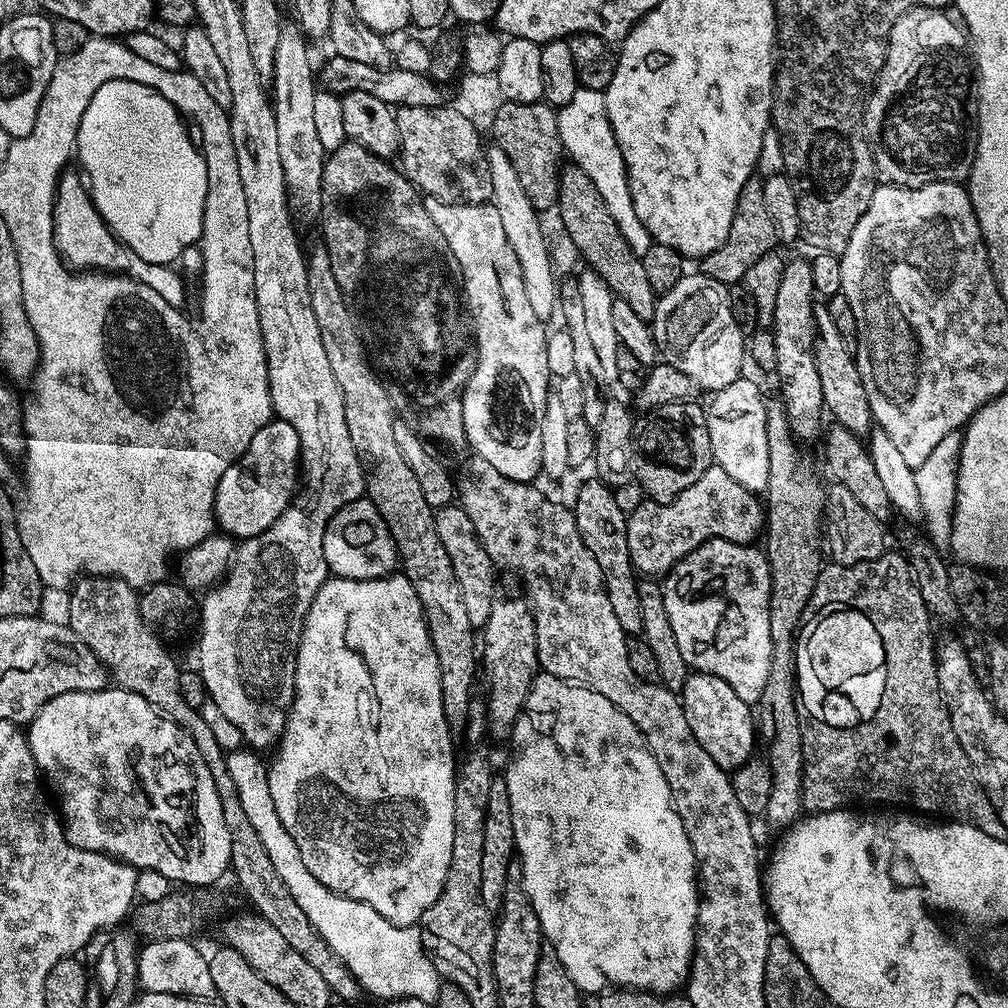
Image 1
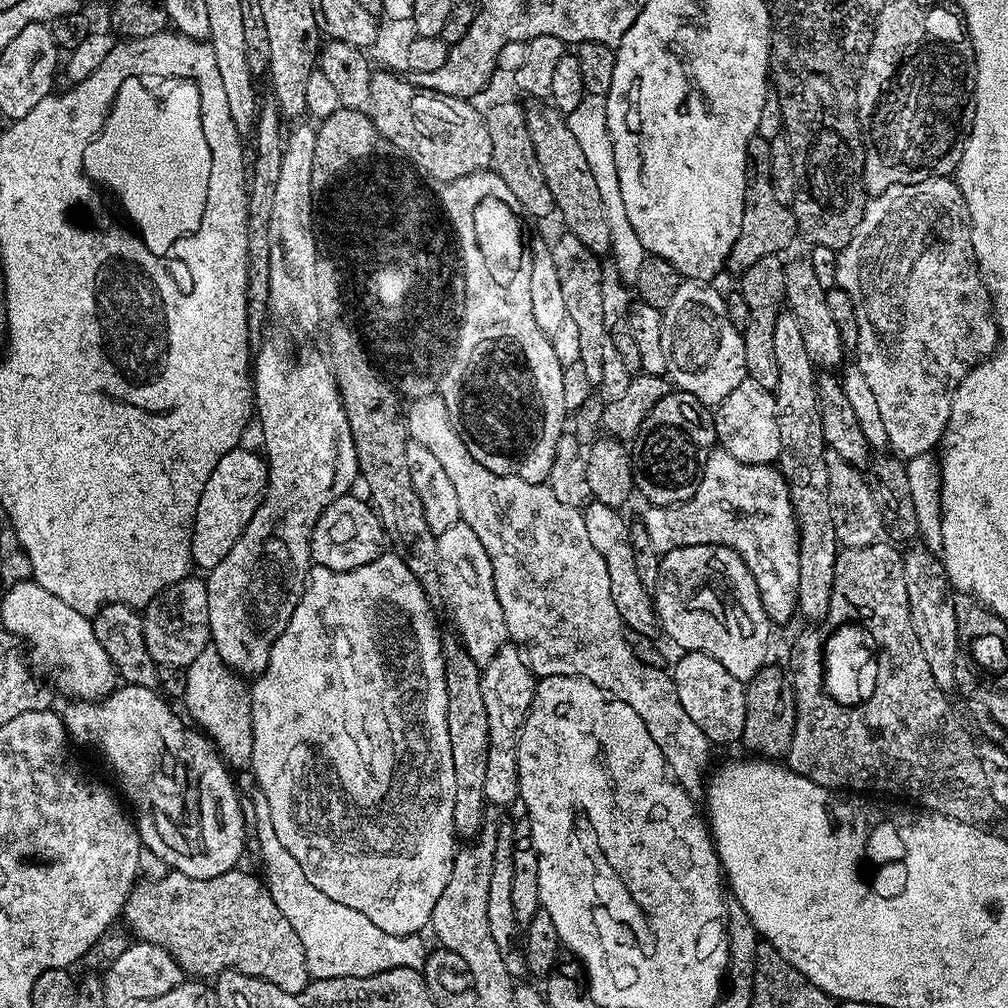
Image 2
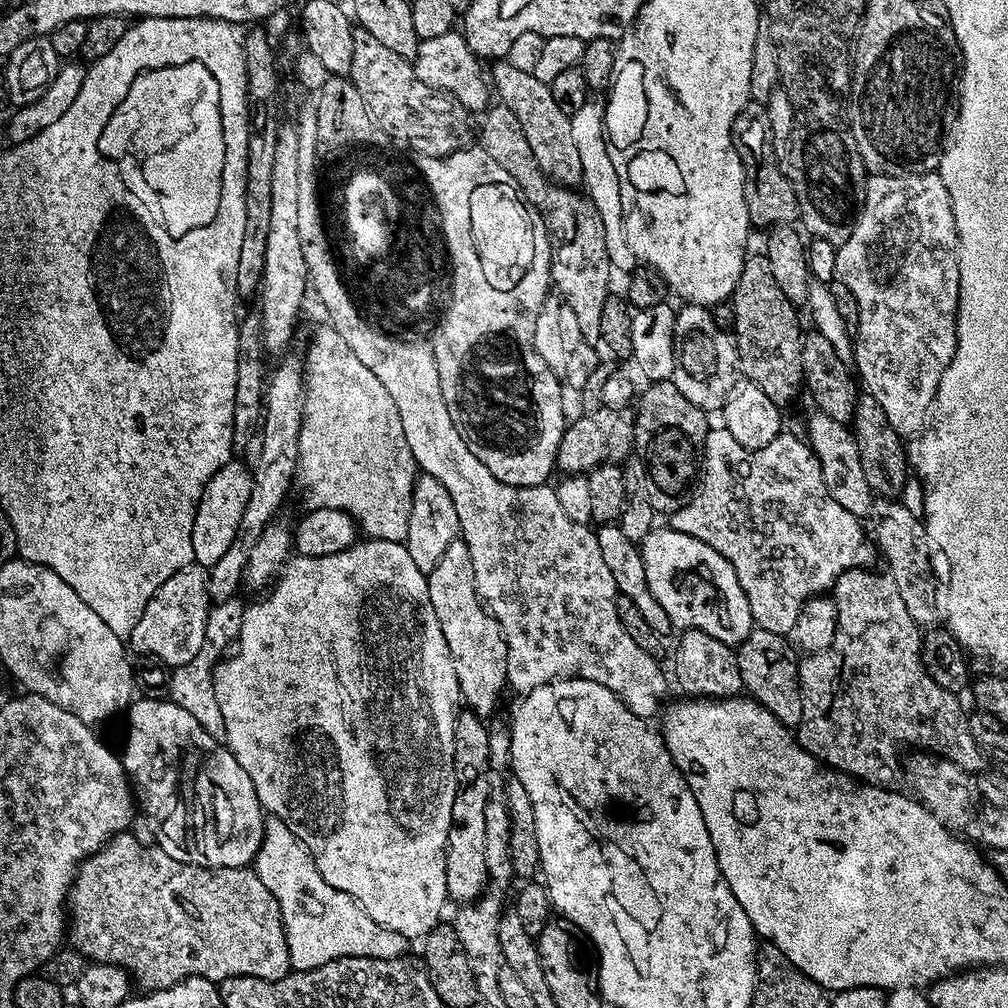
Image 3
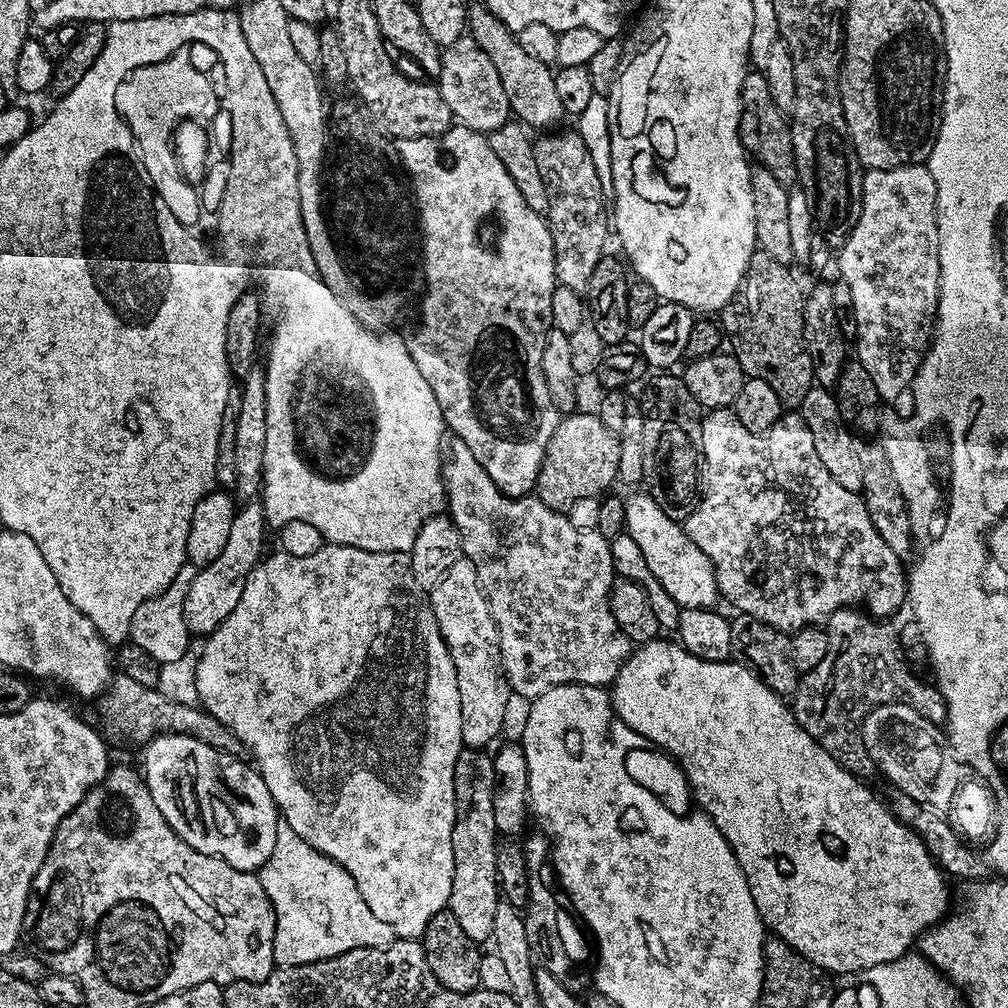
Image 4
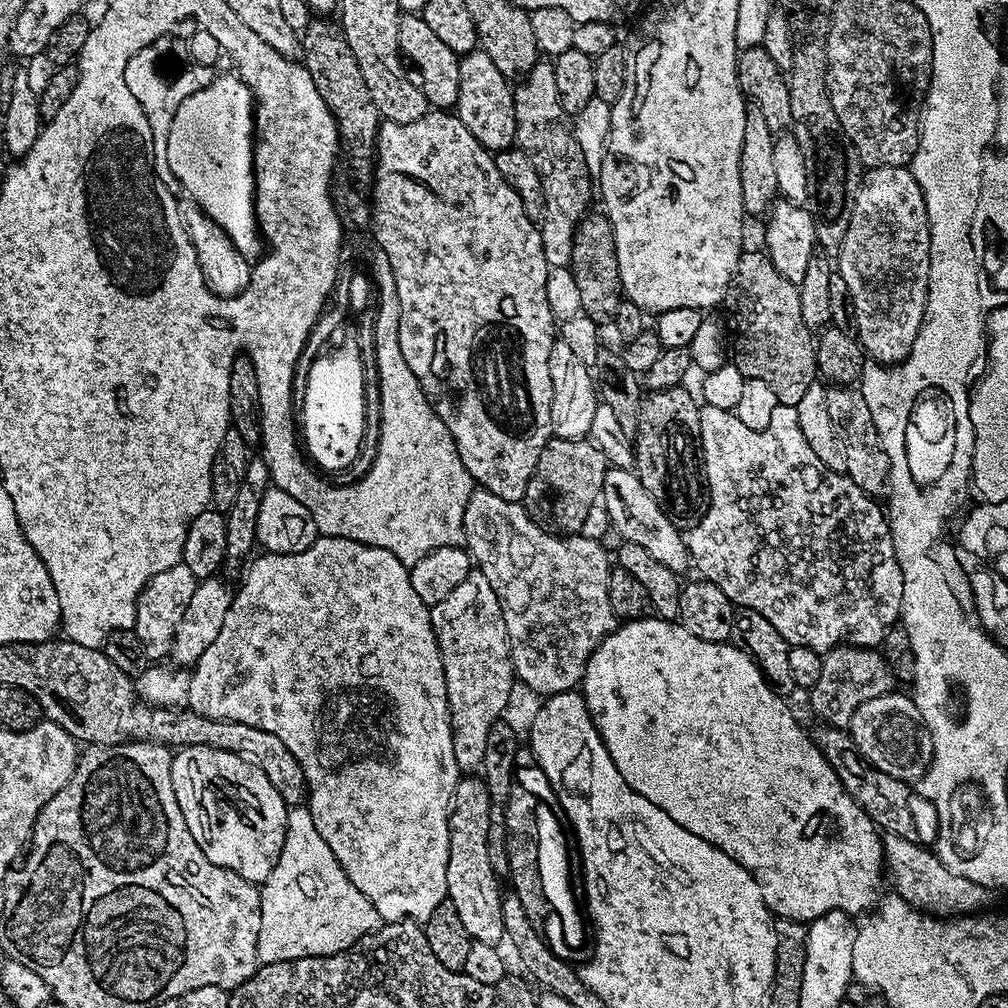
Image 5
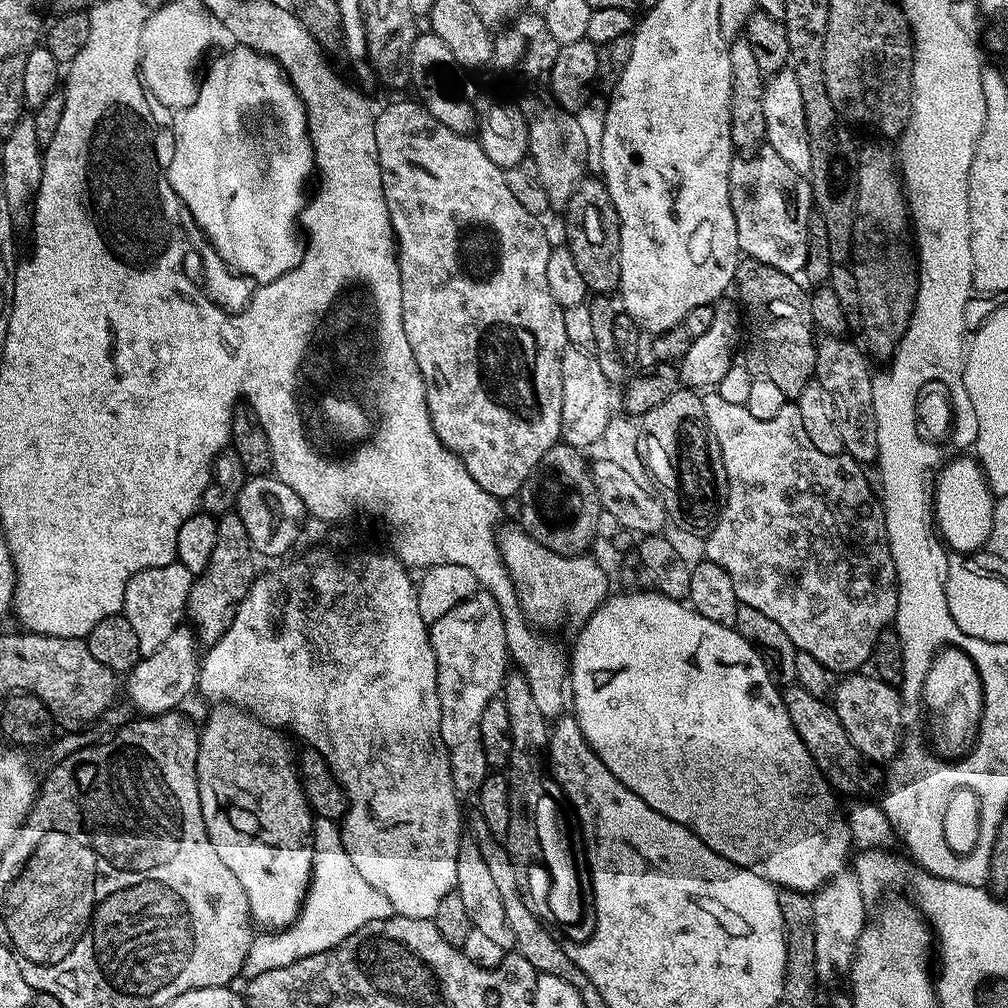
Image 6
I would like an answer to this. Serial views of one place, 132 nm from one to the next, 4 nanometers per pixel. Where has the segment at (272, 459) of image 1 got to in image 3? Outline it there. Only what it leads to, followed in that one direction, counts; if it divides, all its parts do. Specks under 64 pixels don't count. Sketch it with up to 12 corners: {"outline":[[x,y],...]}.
{"outline":[[249,465],[212,475],[194,514],[194,561],[230,550],[250,502]]}

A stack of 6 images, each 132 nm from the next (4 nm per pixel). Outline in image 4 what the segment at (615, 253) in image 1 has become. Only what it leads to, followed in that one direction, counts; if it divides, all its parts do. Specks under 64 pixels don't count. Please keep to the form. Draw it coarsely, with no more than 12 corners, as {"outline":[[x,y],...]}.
{"outline":[[483,3],[467,31],[494,62],[511,115],[532,130],[565,114],[553,69]]}

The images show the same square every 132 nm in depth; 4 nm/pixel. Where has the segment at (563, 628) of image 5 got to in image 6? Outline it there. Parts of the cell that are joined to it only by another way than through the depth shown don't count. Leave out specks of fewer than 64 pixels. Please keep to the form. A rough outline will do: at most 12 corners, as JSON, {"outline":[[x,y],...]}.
{"outline":[[520,526],[500,557],[525,621],[583,628],[610,595],[592,554],[563,556]]}

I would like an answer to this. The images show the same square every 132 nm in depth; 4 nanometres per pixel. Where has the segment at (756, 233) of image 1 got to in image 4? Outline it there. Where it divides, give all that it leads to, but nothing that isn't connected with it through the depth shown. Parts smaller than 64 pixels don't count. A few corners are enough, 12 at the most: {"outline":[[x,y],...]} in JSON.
{"outline":[[760,70],[744,74],[740,141],[759,167],[797,183],[792,130]]}

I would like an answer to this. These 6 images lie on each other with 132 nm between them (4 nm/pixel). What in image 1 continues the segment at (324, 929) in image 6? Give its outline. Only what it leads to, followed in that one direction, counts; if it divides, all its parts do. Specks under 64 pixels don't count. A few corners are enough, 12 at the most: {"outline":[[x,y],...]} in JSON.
{"outline":[[252,750],[238,802],[314,930],[367,995],[435,1005],[419,927],[332,892],[302,862]]}

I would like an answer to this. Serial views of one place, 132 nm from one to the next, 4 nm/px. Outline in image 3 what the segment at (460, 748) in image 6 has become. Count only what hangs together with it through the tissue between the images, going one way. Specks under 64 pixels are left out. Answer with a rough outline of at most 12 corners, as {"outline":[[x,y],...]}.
{"outline":[[463,538],[427,577],[460,699],[491,717],[508,647]]}

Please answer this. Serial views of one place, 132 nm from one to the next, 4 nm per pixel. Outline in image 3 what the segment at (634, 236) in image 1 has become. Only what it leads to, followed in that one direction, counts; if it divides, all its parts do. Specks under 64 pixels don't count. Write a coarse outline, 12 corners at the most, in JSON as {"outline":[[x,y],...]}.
{"outline":[[605,101],[572,117],[582,188],[602,218],[611,266],[638,267],[610,162]]}

